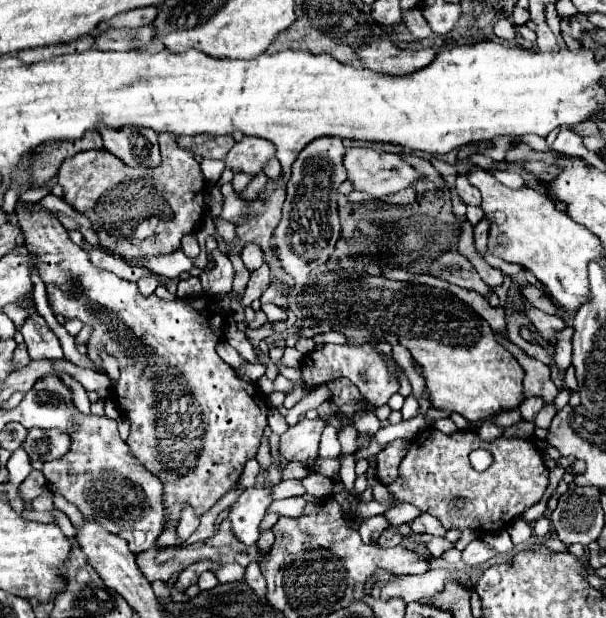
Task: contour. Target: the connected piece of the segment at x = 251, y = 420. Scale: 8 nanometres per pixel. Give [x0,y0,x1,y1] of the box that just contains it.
[17,208,269,520]

